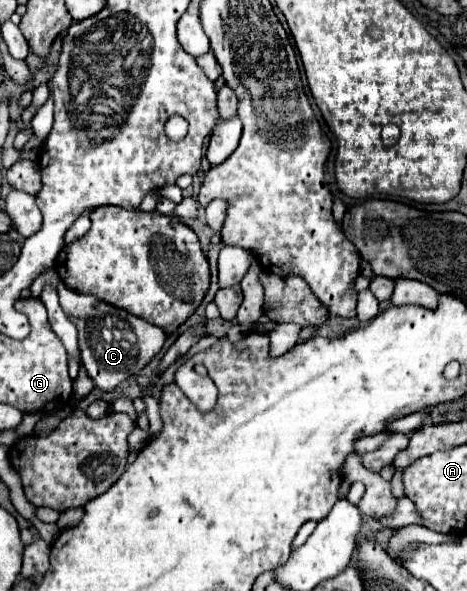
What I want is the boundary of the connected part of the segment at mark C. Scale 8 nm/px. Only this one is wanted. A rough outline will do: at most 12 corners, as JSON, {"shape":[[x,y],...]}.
{"shape":[[57,285],[79,333],[81,363],[101,391],[137,375],[165,331]]}

